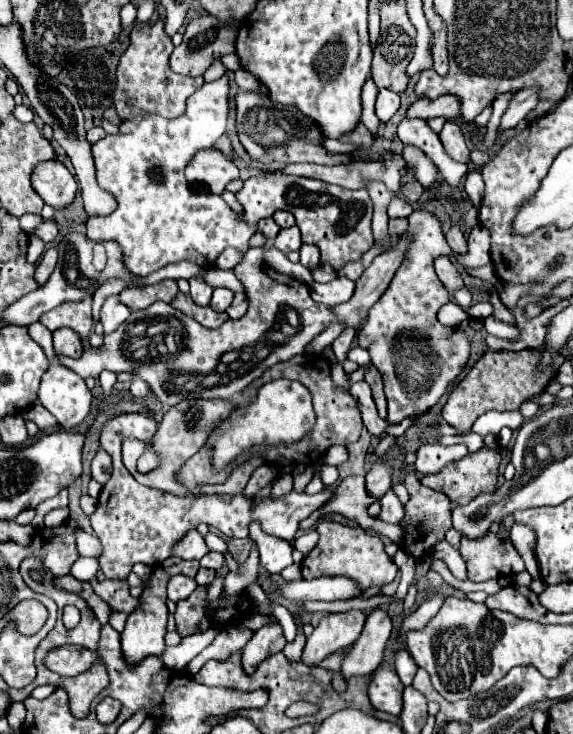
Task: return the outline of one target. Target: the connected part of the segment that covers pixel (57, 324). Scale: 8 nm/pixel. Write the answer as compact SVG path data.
M86 296L80 302L64 302L42 316L42 324L48 330L54 332L58 328L68 326L80 338L88 338L88 334L92 330L92 328L88 328L90 320L92 320L92 296Z

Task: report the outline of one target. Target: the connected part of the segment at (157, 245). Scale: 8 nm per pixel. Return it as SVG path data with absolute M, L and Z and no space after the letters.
M222 76L220 80L204 84L198 92L194 92L190 96L190 108L180 118L168 120L162 116L136 116L134 120L122 122L116 136L106 136L92 144L98 186L116 198L118 208L110 216L88 216L86 234L92 240L118 240L118 244L122 244L126 266L138 276L148 276L168 264L182 260L194 262L200 268L210 268L226 248L246 252L250 248L250 238L256 234L258 226L248 224L244 214L234 212L220 196L190 192L184 174L185 167L194 154L201 147L211 147L225 133L226 118L228 78Z

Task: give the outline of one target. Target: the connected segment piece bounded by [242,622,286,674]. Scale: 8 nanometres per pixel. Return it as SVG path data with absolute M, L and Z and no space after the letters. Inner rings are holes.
M270 622L266 626L262 626L258 632L254 632L252 640L244 646L242 652L242 664L244 664L244 672L252 672L258 662L262 662L266 656L280 652L286 644L286 638L282 634L282 626L278 622Z

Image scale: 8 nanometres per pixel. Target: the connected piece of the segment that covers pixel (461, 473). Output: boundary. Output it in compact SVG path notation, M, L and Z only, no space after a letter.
M488 434L484 438L484 446L478 452L472 452L456 462L450 462L446 468L442 468L438 474L430 474L424 476L420 482L432 490L444 492L446 496L450 496L450 500L458 506L468 504L474 496L478 496L478 492L494 492L496 482L498 482L498 466L500 466L500 446L496 442L494 434Z

